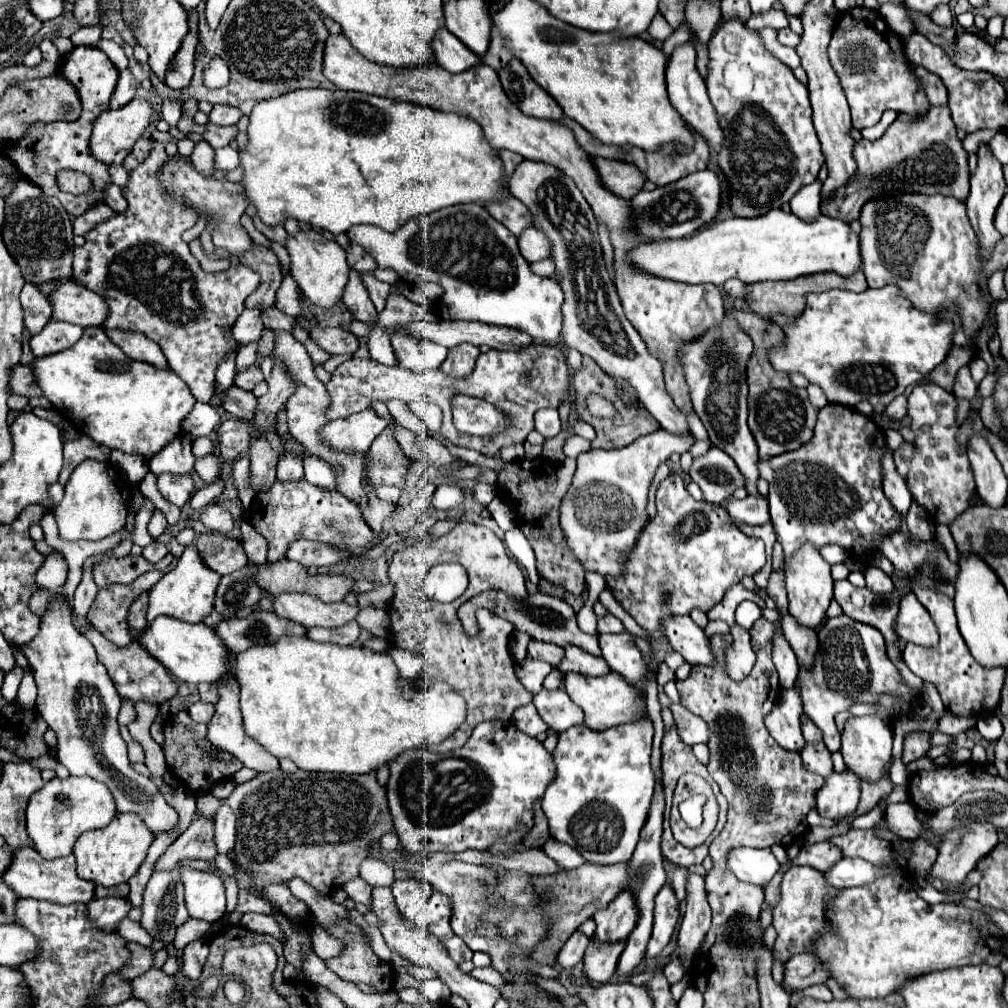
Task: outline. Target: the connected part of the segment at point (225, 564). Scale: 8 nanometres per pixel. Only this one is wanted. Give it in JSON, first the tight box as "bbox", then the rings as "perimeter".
{"bbox":[195,533,247,575],"perimeter":[[[205,533],[195,541],[201,561],[219,575],[229,575],[247,565],[247,555],[237,539],[229,539],[221,533]]]}

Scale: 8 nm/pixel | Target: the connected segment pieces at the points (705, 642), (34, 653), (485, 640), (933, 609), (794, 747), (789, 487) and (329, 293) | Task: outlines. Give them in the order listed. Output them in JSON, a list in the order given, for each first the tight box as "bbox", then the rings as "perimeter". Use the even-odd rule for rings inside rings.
[{"bbox":[661,615,713,665],"perimeter":[[[689,615],[683,617],[669,617],[665,623],[661,623],[661,631],[667,639],[667,643],[685,657],[691,665],[711,665],[713,655],[709,649],[709,637],[703,633],[699,625],[693,623]]]},{"bbox":[21,553,177,835],"perimeter":[[[61,553],[55,555],[47,555],[43,567],[37,571],[37,585],[41,589],[49,589],[51,593],[57,595],[57,599],[51,601],[51,607],[47,611],[45,617],[41,617],[41,629],[37,633],[35,639],[31,639],[29,643],[21,645],[21,653],[25,655],[33,677],[37,681],[39,687],[39,695],[37,695],[37,711],[39,715],[47,721],[47,725],[57,733],[57,745],[59,745],[59,753],[57,759],[69,769],[71,775],[89,775],[101,783],[105,783],[117,803],[117,811],[119,813],[137,813],[141,815],[141,819],[145,821],[145,825],[159,835],[161,831],[169,831],[175,827],[177,823],[177,813],[175,809],[161,797],[161,793],[157,791],[155,783],[139,773],[135,773],[131,769],[131,763],[127,759],[127,745],[119,735],[119,725],[117,725],[117,713],[121,707],[121,697],[117,695],[105,667],[99,663],[97,655],[95,655],[95,647],[93,643],[79,633],[73,623],[71,623],[71,611],[69,611],[69,603],[63,597],[63,585],[67,579],[67,563],[65,557]]]},{"bbox":[389,523,533,753],"perimeter":[[[457,523],[457,527],[449,535],[443,535],[437,541],[415,541],[415,543],[421,543],[421,545],[407,545],[405,549],[397,551],[391,559],[391,565],[389,565],[389,581],[395,587],[395,595],[393,595],[393,601],[391,601],[391,621],[393,621],[391,623],[391,637],[393,637],[393,645],[425,655],[425,659],[427,659],[425,669],[423,669],[423,683],[425,685],[429,685],[431,681],[437,681],[437,679],[445,681],[459,695],[463,695],[465,701],[467,701],[467,719],[465,719],[465,723],[461,725],[461,729],[455,735],[451,735],[447,741],[441,743],[443,753],[445,753],[445,751],[453,751],[453,749],[463,747],[465,741],[469,739],[471,731],[479,723],[491,721],[491,719],[509,721],[517,707],[521,707],[521,705],[525,705],[533,699],[533,695],[519,683],[519,679],[515,675],[515,661],[509,653],[509,637],[513,633],[513,625],[505,619],[481,619],[479,621],[481,635],[479,637],[467,637],[463,633],[463,627],[461,627],[459,619],[457,619],[459,605],[465,603],[467,599],[471,599],[473,595],[479,595],[485,589],[503,589],[509,597],[515,597],[515,599],[525,599],[527,589],[525,589],[525,577],[523,577],[521,569],[517,567],[515,561],[509,559],[501,539],[487,527],[473,525],[473,523]],[[447,561],[459,561],[469,571],[469,587],[459,599],[455,599],[451,603],[437,603],[437,601],[429,599],[427,595],[423,595],[421,585],[425,581],[427,571],[433,565],[447,563]]]},{"bbox":[903,587,1005,715],"perimeter":[[[913,587],[913,593],[917,595],[917,599],[925,605],[925,609],[931,613],[933,621],[937,623],[941,641],[937,647],[917,647],[917,645],[907,645],[903,649],[903,661],[905,665],[919,675],[923,681],[931,681],[935,683],[935,687],[941,693],[941,699],[945,703],[945,707],[953,713],[953,715],[985,715],[985,713],[993,713],[995,707],[999,705],[999,693],[1001,687],[1005,683],[1005,667],[995,667],[995,669],[987,669],[981,667],[969,647],[965,647],[965,641],[961,639],[959,627],[957,627],[957,617],[955,617],[955,607],[953,607],[953,599],[949,599],[947,595],[941,595],[939,591],[929,591],[929,587]]]},{"bbox":[765,689,805,751],"perimeter":[[[785,689],[781,693],[779,705],[777,709],[773,707],[773,711],[765,717],[765,725],[771,733],[771,737],[787,751],[801,751],[801,747],[805,747],[805,739],[801,733],[801,725],[799,725],[799,717],[803,713],[801,707],[801,699],[793,689]]]},{"bbox":[759,405,903,565],"perimeter":[[[827,405],[819,411],[819,419],[815,425],[815,435],[803,447],[777,455],[769,461],[759,461],[759,473],[769,481],[769,513],[771,523],[777,533],[777,541],[783,545],[785,559],[797,551],[805,541],[811,541],[817,549],[827,543],[841,545],[847,555],[865,565],[877,553],[877,543],[885,535],[899,531],[903,519],[897,509],[889,503],[883,493],[883,467],[881,457],[887,451],[885,431],[875,425],[867,415],[861,415],[855,409],[847,409],[841,405]]]},{"bbox":[285,229,351,307],"perimeter":[[[315,229],[289,235],[289,243],[285,243],[285,249],[291,257],[291,277],[299,283],[301,293],[319,307],[335,307],[341,301],[351,271],[345,259],[345,251],[335,241],[325,239]]]}]

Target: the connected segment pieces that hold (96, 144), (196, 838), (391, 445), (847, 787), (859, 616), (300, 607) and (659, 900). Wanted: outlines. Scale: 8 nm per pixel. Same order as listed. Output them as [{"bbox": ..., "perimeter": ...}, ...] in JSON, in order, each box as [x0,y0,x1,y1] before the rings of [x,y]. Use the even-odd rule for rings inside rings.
[{"bbox":[91,97,153,165],"perimeter":[[[135,97],[131,103],[127,103],[125,107],[117,109],[117,111],[105,111],[101,117],[95,119],[93,125],[93,137],[91,137],[91,153],[95,155],[95,159],[111,165],[121,165],[125,155],[129,155],[129,151],[133,149],[133,143],[137,143],[137,139],[143,137],[145,129],[151,125],[151,117],[153,117],[153,107],[147,99],[143,97]]]},{"bbox":[155,817,217,871],"perimeter":[[[197,817],[183,835],[161,855],[161,859],[155,865],[155,871],[161,869],[173,869],[181,859],[205,859],[213,861],[217,855],[215,843],[213,843],[213,823],[209,819]]]},{"bbox":[365,427,411,487],"perimeter":[[[387,427],[375,441],[373,447],[365,453],[369,477],[377,485],[397,485],[403,487],[403,481],[411,469],[411,459],[405,457],[401,451],[397,439],[395,439],[395,429]],[[397,459],[405,461],[405,467],[397,463]]]},{"bbox":[817,769,861,821],"perimeter":[[[851,769],[845,773],[833,773],[817,791],[817,813],[831,821],[841,821],[851,815],[859,803],[859,783],[861,781]]]},{"bbox":[835,579,899,631],"perimeter":[[[847,579],[835,581],[835,601],[841,605],[843,613],[855,621],[867,623],[879,631],[893,629],[899,609],[899,591],[891,595],[875,595],[867,587],[853,587]]]},{"bbox":[273,593,359,627],"perimeter":[[[281,593],[273,601],[279,617],[301,623],[303,627],[341,627],[357,617],[359,607],[341,603],[323,603],[321,599],[305,593]]]},{"bbox":[647,885,679,957],"perimeter":[[[663,885],[661,891],[655,897],[655,909],[653,909],[655,921],[653,921],[653,935],[647,947],[647,957],[655,957],[661,953],[661,949],[669,943],[677,921],[679,921],[679,901],[675,897],[675,891],[671,885]]]}]

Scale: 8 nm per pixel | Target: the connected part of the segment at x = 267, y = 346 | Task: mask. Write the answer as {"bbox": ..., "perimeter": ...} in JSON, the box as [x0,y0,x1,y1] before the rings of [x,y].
{"bbox":[257,329,275,367],"perimeter":[[[265,329],[263,331],[263,337],[259,339],[259,347],[257,347],[257,367],[261,367],[261,361],[265,359],[265,357],[271,357],[273,355],[273,335],[275,335],[275,331],[271,331],[271,329]]]}

